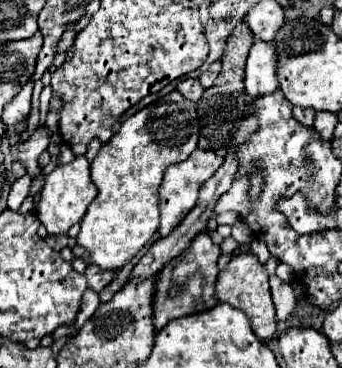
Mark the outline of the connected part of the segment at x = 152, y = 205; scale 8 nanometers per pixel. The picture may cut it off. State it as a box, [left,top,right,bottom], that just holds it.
[77,90,199,270]

